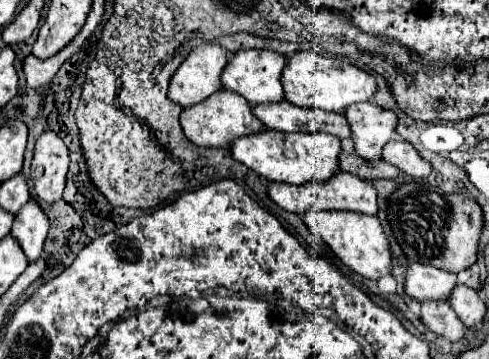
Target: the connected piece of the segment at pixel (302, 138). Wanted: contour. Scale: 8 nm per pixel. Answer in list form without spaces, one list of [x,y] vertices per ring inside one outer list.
[[[266,130],[262,134],[244,136],[244,140],[236,140],[232,150],[232,158],[248,166],[258,176],[270,182],[286,182],[286,184],[308,184],[308,182],[326,182],[334,174],[340,172],[340,140],[330,134],[320,132],[296,132],[296,134],[282,134],[274,130]]]

